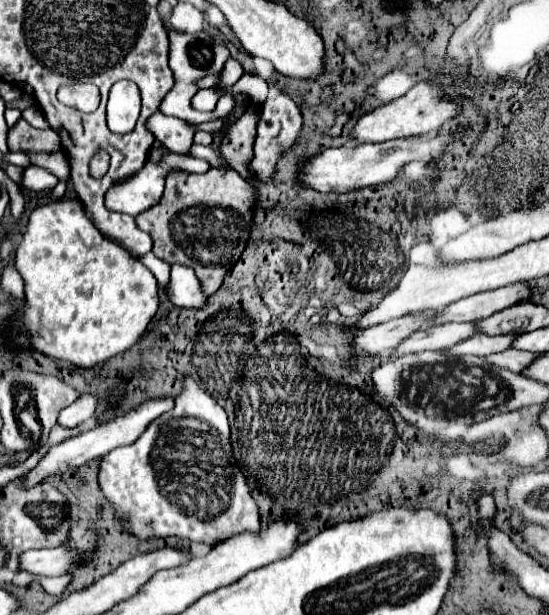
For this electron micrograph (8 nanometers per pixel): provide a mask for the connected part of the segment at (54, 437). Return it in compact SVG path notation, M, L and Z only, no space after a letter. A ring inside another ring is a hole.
M54 426L52 432L50 432L50 444L58 444L58 442L62 442L62 440L74 436L74 434L78 434L76 428L68 430L68 428L62 428L62 426Z

